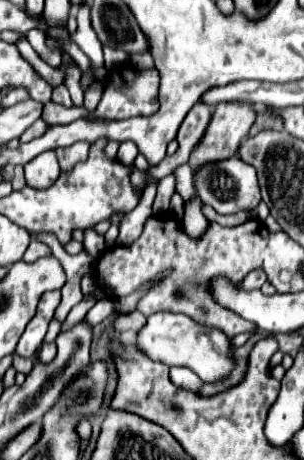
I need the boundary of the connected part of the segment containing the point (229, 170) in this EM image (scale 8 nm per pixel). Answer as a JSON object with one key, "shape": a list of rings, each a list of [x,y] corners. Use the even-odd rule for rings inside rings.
{"shape":[[[229,157],[223,161],[201,165],[193,173],[193,185],[195,185],[195,191],[201,199],[201,203],[211,205],[221,215],[237,213],[241,209],[251,211],[261,201],[261,193],[259,193],[259,185],[257,185],[257,173],[253,171],[253,167],[249,167],[245,161],[241,161],[237,157]]]}

